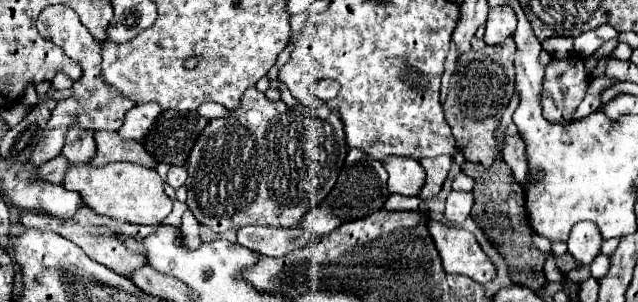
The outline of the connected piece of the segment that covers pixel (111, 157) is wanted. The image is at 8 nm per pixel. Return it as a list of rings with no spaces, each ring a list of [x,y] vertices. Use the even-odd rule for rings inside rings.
[[[94,132],[94,140],[98,146],[98,152],[92,160],[94,166],[104,166],[110,162],[134,162],[146,168],[156,168],[158,160],[154,160],[152,154],[146,152],[146,148],[138,142],[128,142],[118,136],[118,132]]]

